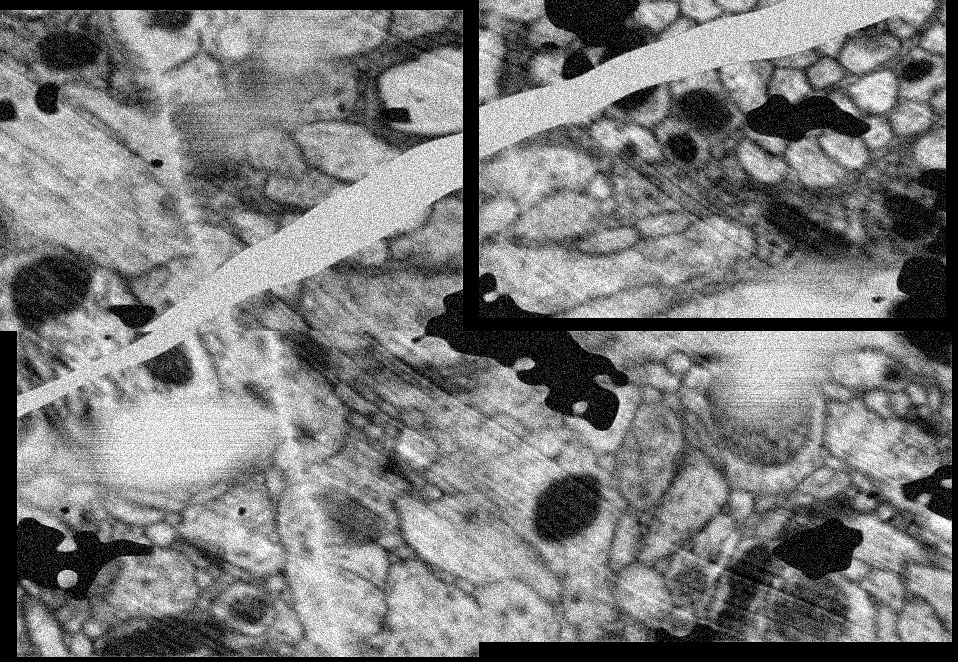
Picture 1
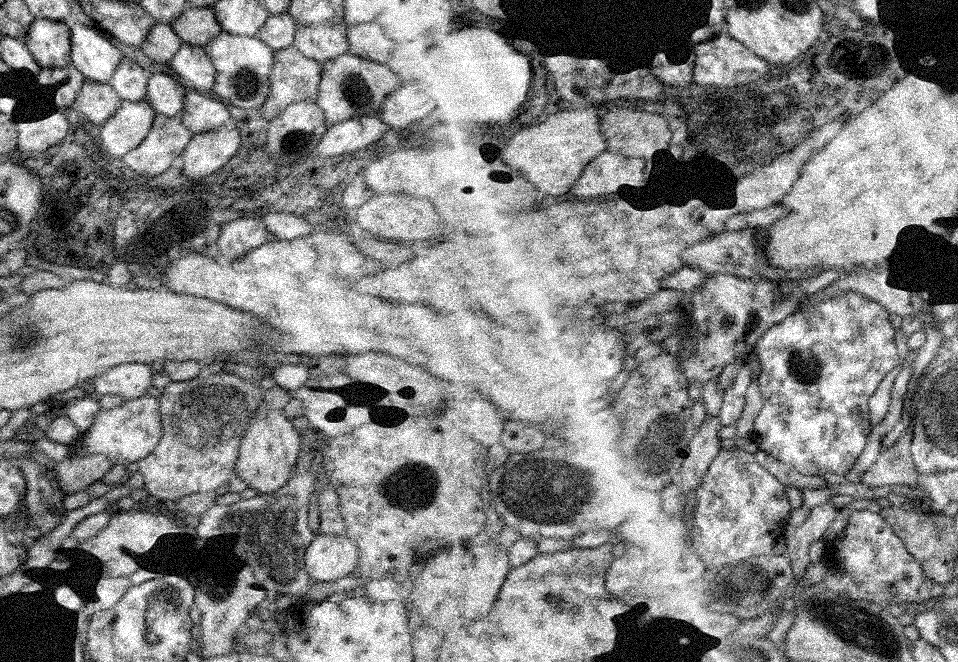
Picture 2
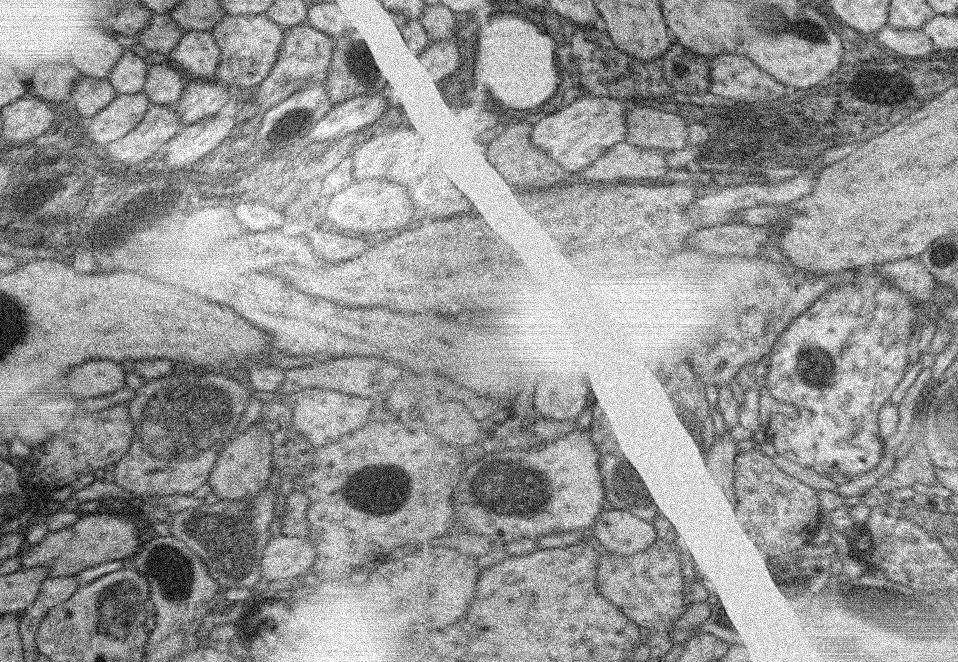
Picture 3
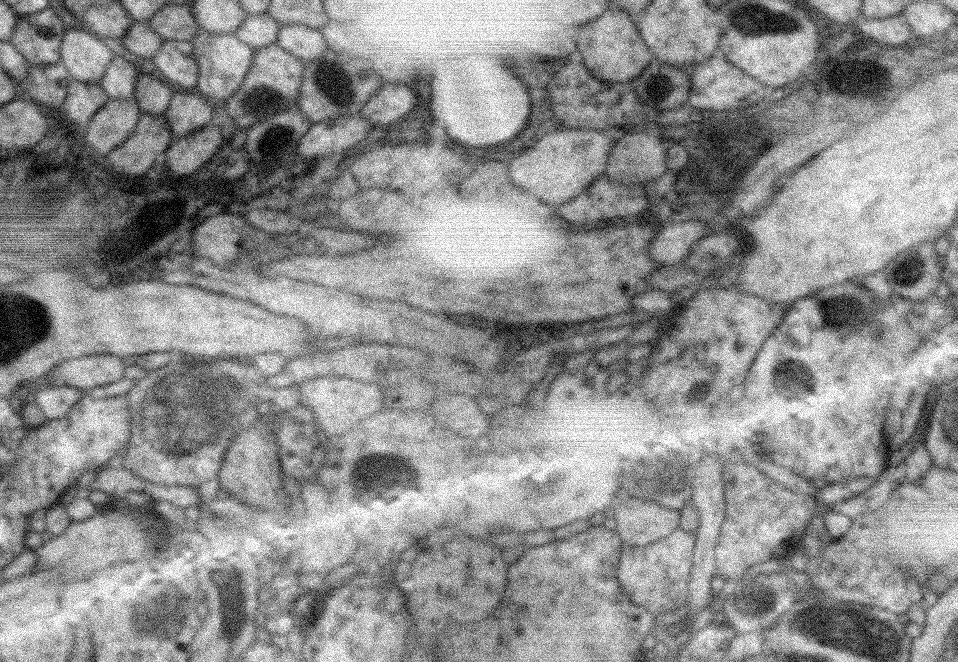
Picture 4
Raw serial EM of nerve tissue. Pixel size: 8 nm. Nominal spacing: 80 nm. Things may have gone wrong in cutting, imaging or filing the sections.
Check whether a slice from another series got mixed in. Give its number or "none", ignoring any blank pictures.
none

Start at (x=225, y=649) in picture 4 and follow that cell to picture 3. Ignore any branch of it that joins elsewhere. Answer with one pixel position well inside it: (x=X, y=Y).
(x=179, y=585)

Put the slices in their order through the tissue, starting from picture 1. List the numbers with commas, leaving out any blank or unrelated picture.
1, 4, 3, 2

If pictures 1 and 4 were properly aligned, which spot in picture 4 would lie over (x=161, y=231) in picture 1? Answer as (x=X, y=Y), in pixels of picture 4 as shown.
(x=747, y=267)

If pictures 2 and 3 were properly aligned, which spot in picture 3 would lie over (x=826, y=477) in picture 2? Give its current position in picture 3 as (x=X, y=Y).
(x=849, y=480)

